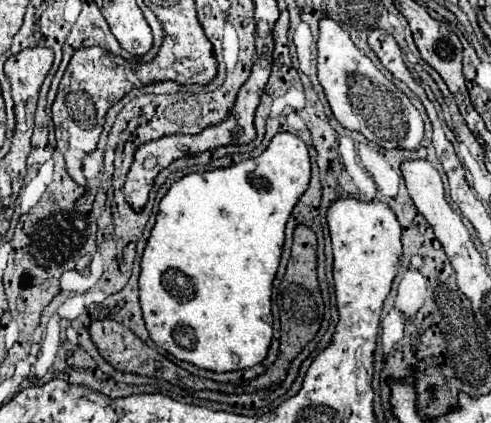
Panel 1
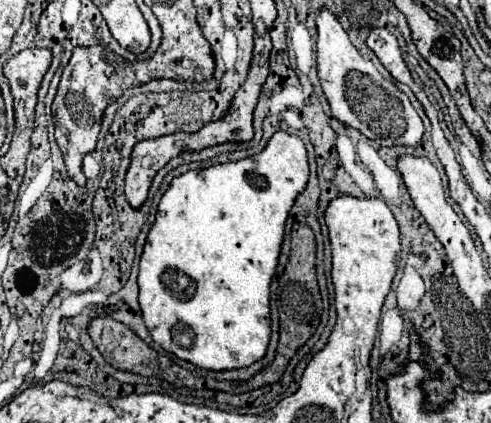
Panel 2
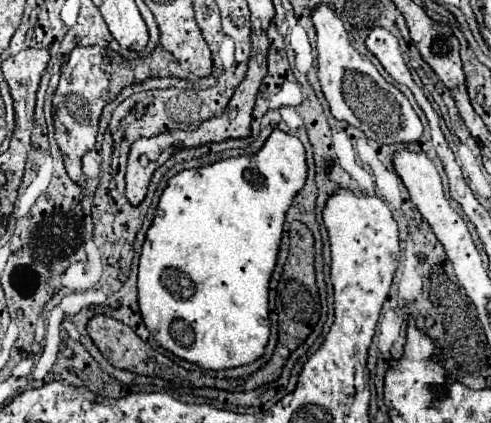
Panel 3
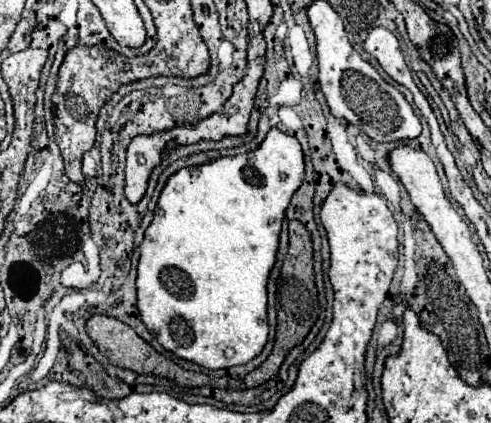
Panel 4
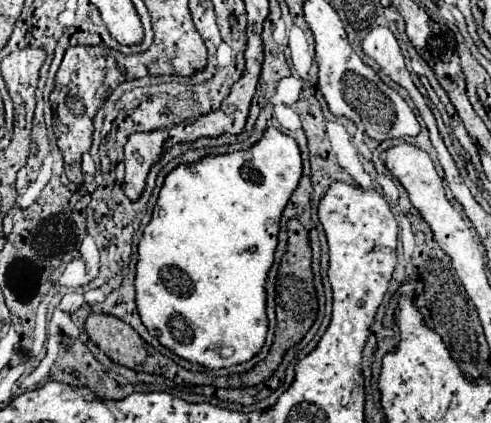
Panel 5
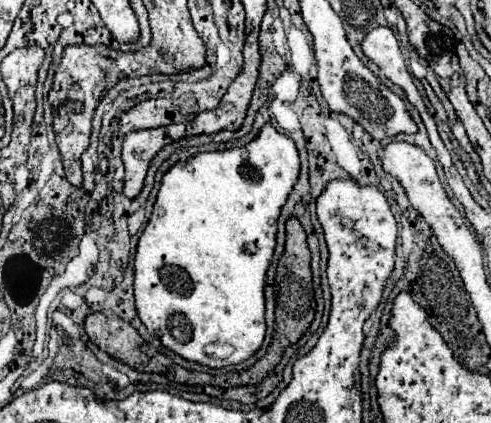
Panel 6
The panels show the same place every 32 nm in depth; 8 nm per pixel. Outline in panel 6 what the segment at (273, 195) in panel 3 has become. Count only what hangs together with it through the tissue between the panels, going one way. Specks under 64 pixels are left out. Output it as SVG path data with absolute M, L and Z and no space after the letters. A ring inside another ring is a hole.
M264 124L262 130L258 132L258 136L242 146L242 148L232 148L232 150L216 150L216 152L198 152L192 158L186 160L178 160L164 176L162 176L162 184L152 208L152 216L138 240L138 248L136 248L136 258L134 258L134 298L136 298L136 312L142 320L142 324L146 326L146 330L150 334L170 334L170 342L162 342L166 348L170 348L172 352L176 352L178 356L192 360L192 362L200 362L206 364L210 368L222 368L228 364L238 364L242 360L246 360L248 356L252 356L266 334L266 322L264 322L264 280L266 280L266 270L270 266L272 254L274 254L274 246L276 246L276 220L280 216L280 208L284 206L292 186L296 184L300 172L300 158L298 158L298 150L294 146L294 142L276 132L276 128L272 124ZM210 342L226 342L232 344L236 350L232 352L230 358L222 360L222 362L214 362L214 358L204 356L202 348Z

